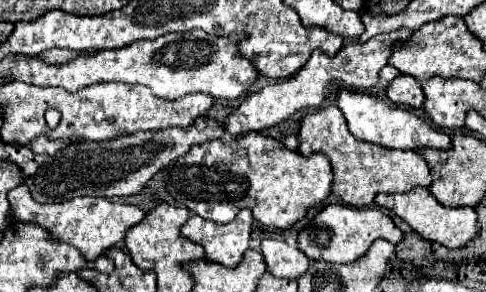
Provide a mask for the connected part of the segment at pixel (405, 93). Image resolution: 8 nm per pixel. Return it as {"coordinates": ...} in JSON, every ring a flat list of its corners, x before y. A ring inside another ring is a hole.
{"coordinates":[[398,75,386,89,386,97,394,103,394,105,402,105,402,107,412,107,418,109,422,107,424,101,424,93,422,87,416,79,412,79,410,75]]}

